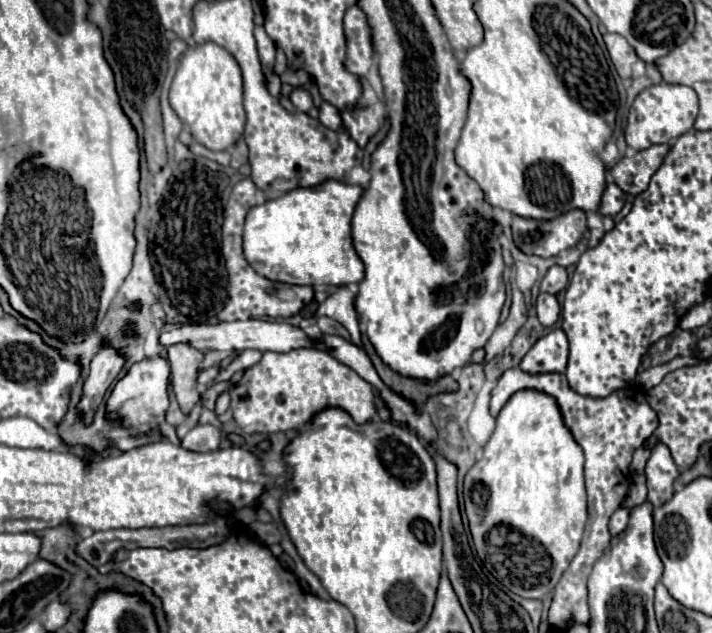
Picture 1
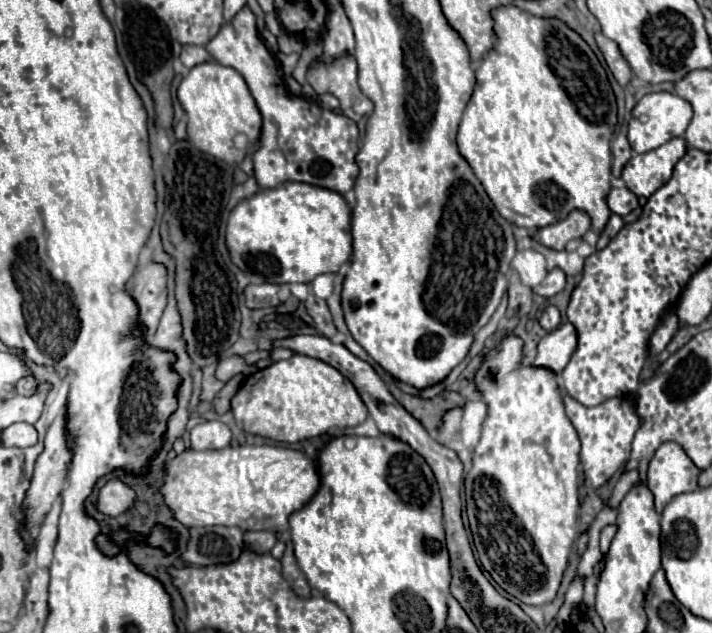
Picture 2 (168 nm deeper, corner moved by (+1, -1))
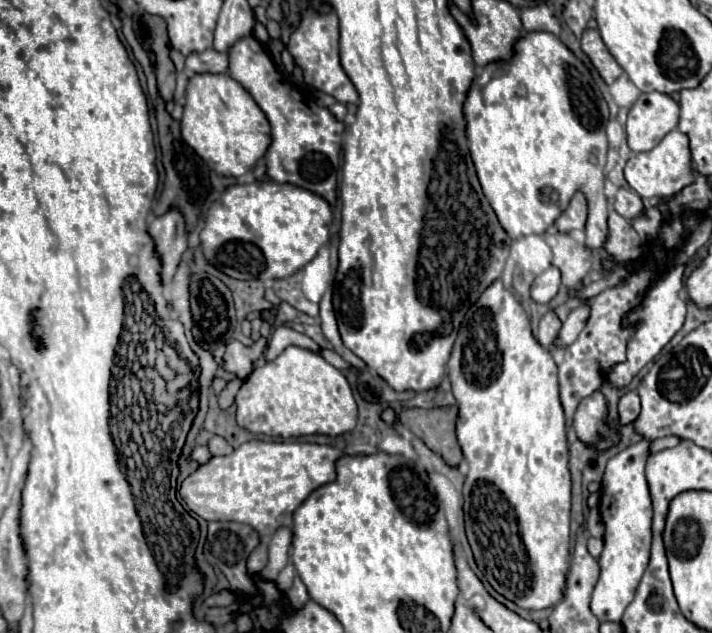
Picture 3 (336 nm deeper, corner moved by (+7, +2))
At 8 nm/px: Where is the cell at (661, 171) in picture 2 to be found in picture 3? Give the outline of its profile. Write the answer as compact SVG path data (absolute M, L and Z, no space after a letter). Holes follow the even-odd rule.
M671 131L663 137L663 141L645 153L635 153L625 165L625 179L627 183L641 195L641 197L671 197L681 187L693 181L691 175L691 155L689 155L689 139L681 135L681 131Z

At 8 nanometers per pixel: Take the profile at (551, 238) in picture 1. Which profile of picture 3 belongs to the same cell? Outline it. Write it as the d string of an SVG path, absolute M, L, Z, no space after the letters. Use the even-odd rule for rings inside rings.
M577 193L569 207L563 211L563 215L555 221L555 227L559 233L569 233L573 229L585 229L585 221L587 221L587 203L583 193Z

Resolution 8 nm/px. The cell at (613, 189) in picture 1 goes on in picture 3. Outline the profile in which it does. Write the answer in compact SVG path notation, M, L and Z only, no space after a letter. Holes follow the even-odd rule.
M619 189L615 195L615 201L613 201L613 207L621 217L625 217L629 221L643 213L641 197L633 189Z

